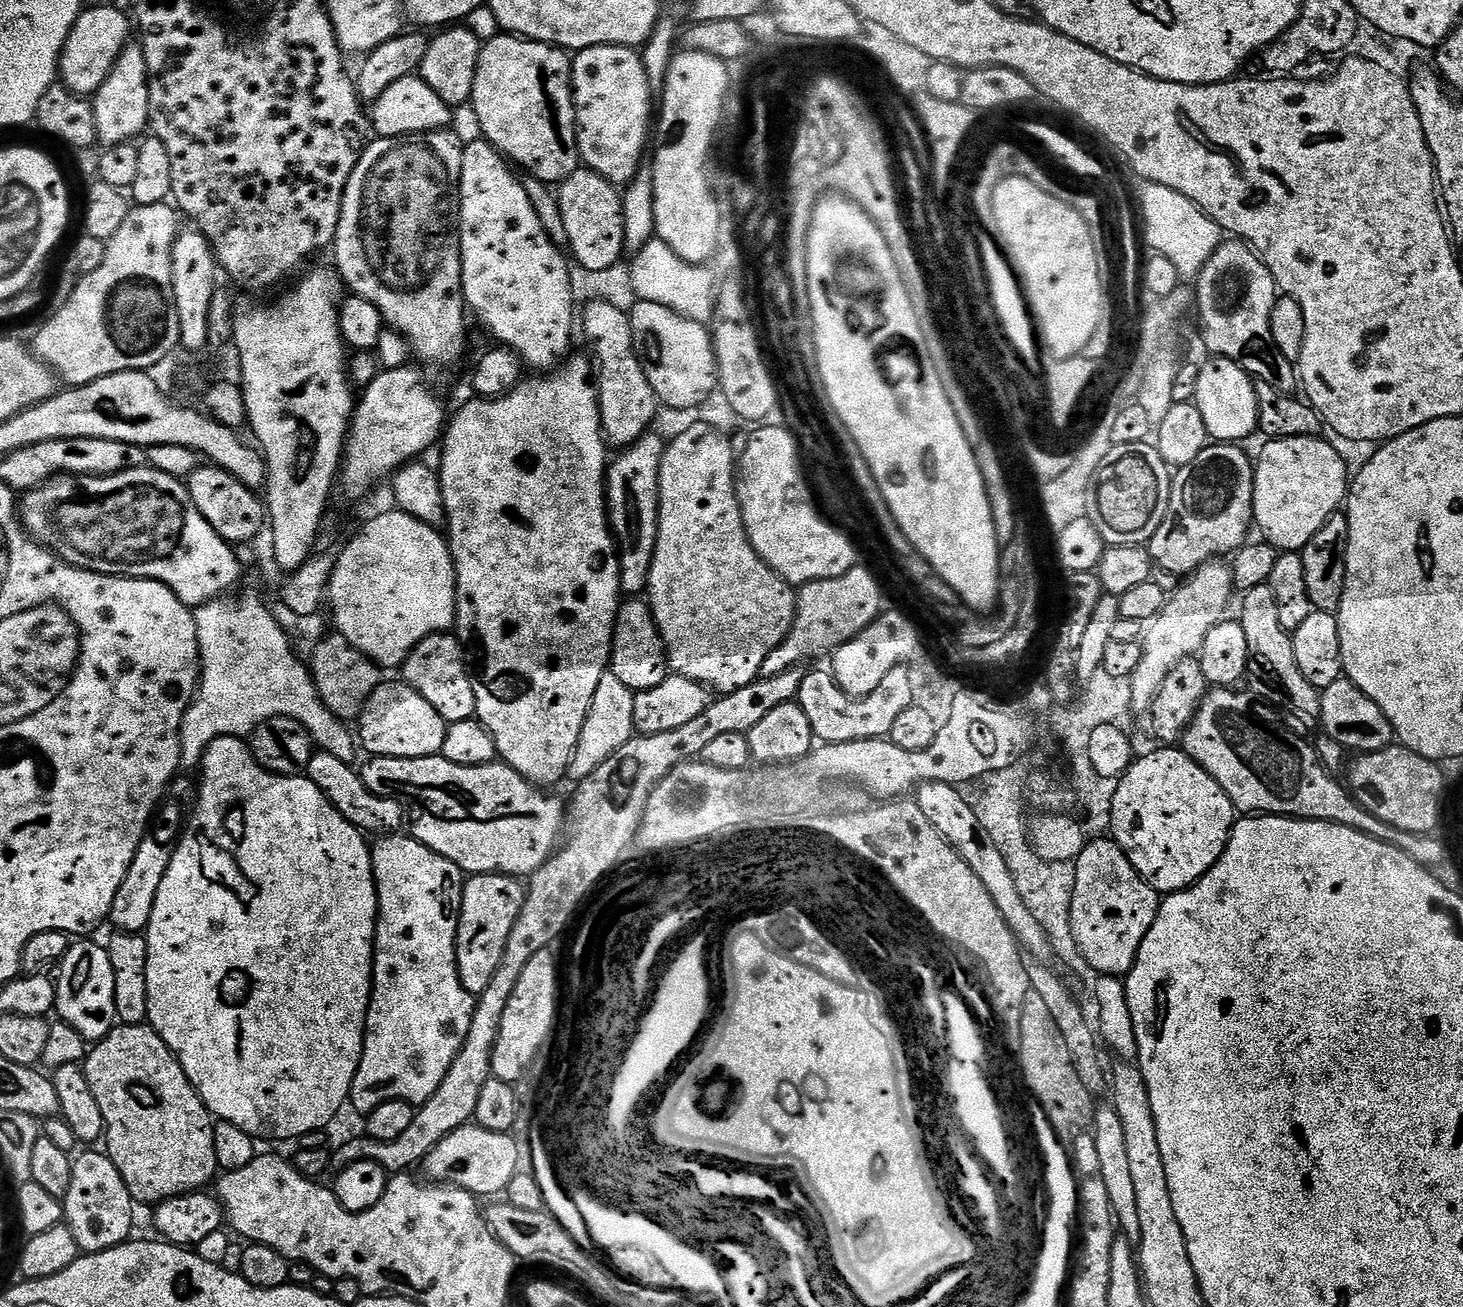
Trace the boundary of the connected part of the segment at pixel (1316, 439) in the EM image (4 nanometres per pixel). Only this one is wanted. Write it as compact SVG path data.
M1286 436L1272 438L1254 460L1255 527L1265 541L1280 552L1307 549L1310 538L1335 512L1341 511L1350 487L1348 464L1340 452L1320 436Z

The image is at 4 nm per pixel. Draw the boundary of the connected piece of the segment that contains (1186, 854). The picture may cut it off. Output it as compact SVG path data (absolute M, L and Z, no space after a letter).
M1156 746L1153 752L1145 756L1137 755L1128 771L1117 779L1110 836L1126 854L1136 873L1154 891L1171 894L1181 892L1183 888L1191 888L1215 866L1226 850L1228 839L1232 836L1232 825L1237 819L1236 807L1230 802L1226 790L1214 782L1205 768L1198 766L1198 762L1194 762L1179 747Z

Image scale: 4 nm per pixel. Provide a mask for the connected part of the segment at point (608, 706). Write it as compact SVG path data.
M607 673L600 677L599 690L596 692L594 702L590 702L590 710L586 714L586 722L582 726L582 734L578 738L578 746L572 755L572 761L568 767L567 779L579 782L604 762L616 750L621 750L626 742L630 742L636 732L634 726L634 698L636 693L628 689L613 673Z

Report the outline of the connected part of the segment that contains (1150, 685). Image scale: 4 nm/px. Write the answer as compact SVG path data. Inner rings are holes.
M1209 562L1196 569L1176 593L1167 597L1164 608L1156 619L1147 625L1142 636L1142 662L1138 662L1138 670L1131 677L1130 692L1131 711L1147 713L1152 700L1158 694L1166 674L1182 658L1196 656L1202 642L1206 642L1206 634L1219 620L1225 619L1228 599L1234 593L1232 569L1224 562Z

